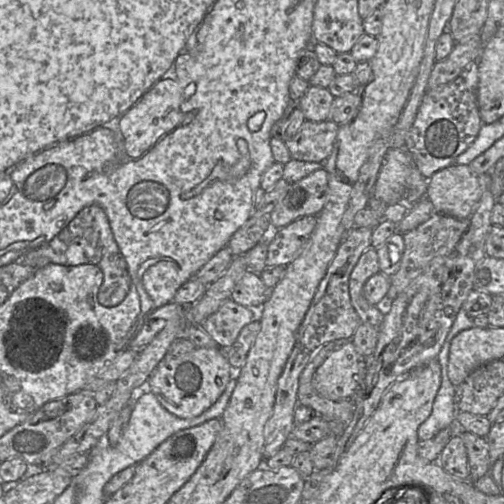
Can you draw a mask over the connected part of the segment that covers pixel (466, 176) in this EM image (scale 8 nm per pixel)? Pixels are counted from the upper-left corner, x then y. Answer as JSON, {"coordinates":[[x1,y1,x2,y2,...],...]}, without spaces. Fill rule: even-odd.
{"coordinates":[[454,164,436,172,428,179,426,197,433,204,435,212,459,219,468,219,476,209,483,192,490,189,490,183,489,173,477,175,468,165]]}

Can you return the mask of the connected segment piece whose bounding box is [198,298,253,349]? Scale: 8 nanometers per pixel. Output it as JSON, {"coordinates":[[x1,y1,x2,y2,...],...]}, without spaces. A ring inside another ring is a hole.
{"coordinates":[[229,298,198,327,213,338,220,349,228,349,234,344,242,328,252,321,252,311]]}

